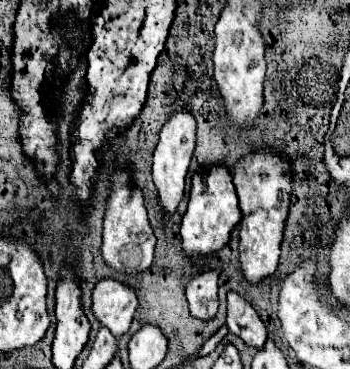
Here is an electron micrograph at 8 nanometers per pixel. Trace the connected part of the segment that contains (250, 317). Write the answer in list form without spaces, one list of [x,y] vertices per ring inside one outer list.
[[[228,293],[228,321],[226,321],[230,333],[238,335],[246,345],[252,345],[256,349],[262,349],[266,343],[266,327],[260,319],[260,315],[254,311],[252,303],[248,303],[238,293]]]

